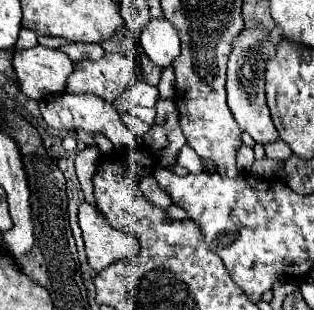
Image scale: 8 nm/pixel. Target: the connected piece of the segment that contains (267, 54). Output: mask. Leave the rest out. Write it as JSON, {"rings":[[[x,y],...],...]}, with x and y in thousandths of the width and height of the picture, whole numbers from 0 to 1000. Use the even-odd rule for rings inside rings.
{"rings":[[[809,81],[803,94],[777,94],[739,152],[732,197],[726,197],[726,345],[764,403],[771,423],[796,429],[815,461],[873,461],[885,455],[885,423],[860,384],[860,358],[847,339],[841,306],[841,203],[873,177],[873,139],[847,113],[847,100],[828,81]]]}

